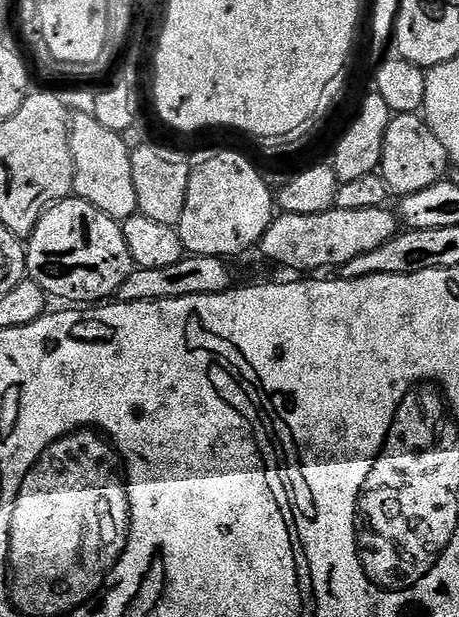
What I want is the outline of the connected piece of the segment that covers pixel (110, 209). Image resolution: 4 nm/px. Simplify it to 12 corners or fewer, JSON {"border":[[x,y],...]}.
{"border":[[74,113],[73,194],[119,223],[137,213],[120,133]]}

